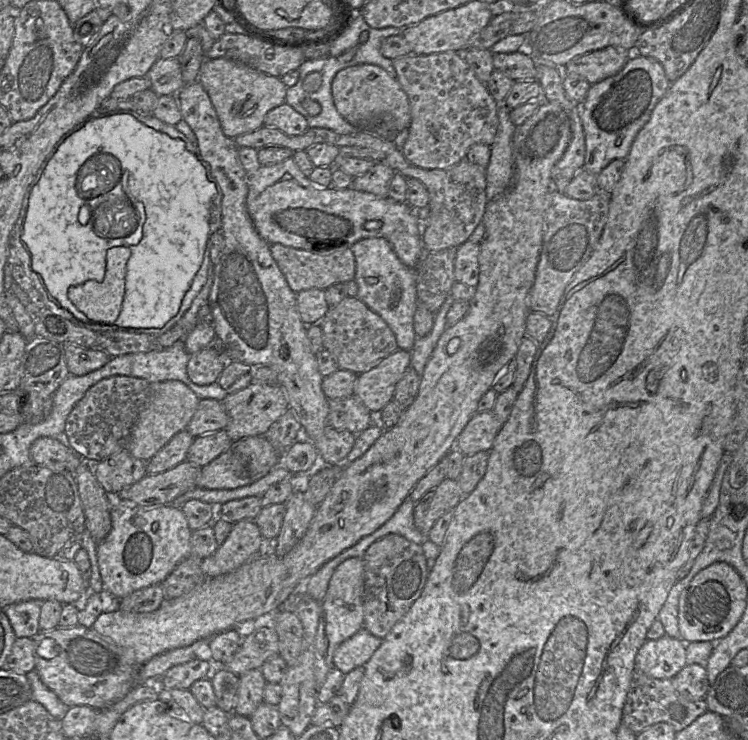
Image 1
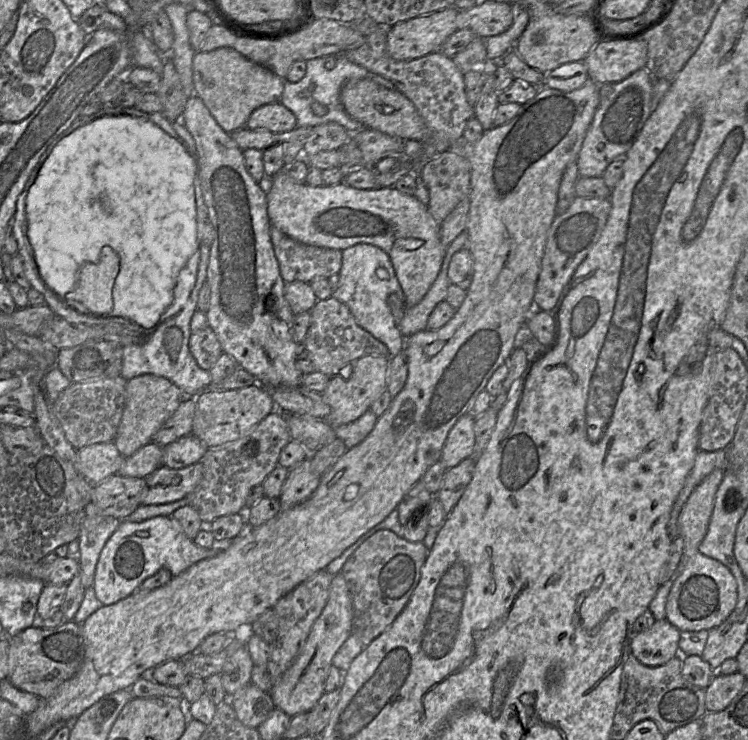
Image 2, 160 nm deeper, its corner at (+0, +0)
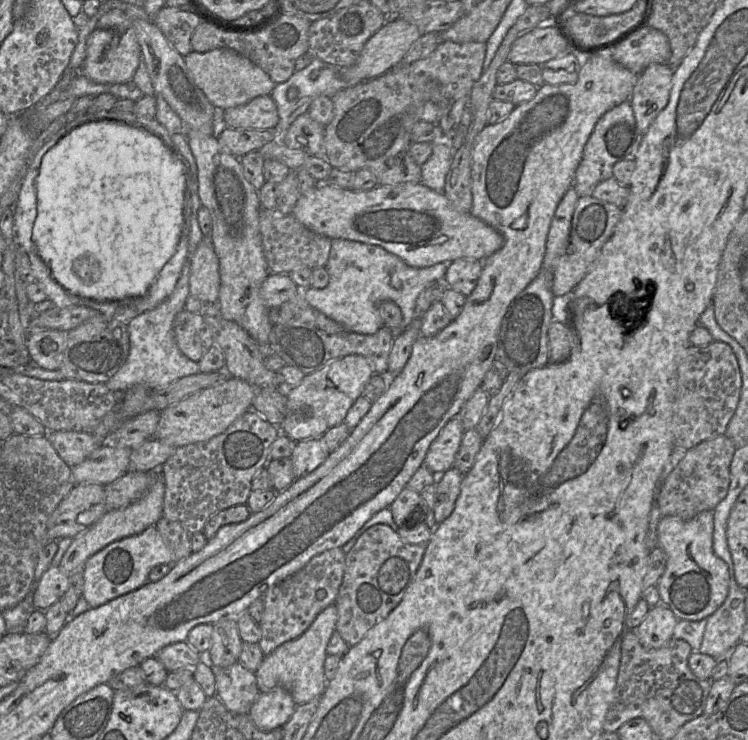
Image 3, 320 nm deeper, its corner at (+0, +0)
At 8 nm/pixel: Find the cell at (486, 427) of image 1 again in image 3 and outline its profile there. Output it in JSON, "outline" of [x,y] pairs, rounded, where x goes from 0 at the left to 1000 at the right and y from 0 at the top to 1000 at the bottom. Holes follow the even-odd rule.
{"outline":[[[614,565],[602,566],[575,600],[566,628],[583,643],[606,631],[620,585]]]}

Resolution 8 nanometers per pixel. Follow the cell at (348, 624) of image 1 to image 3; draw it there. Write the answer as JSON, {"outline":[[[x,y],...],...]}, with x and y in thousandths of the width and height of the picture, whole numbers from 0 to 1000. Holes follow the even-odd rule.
{"outline":[[[444,816],[424,831],[400,862],[378,869],[362,884],[353,886],[346,903],[340,908],[348,936],[376,928],[388,936],[397,954],[428,945],[437,926],[433,912],[436,876],[449,853],[451,838],[452,827],[448,816]]]}

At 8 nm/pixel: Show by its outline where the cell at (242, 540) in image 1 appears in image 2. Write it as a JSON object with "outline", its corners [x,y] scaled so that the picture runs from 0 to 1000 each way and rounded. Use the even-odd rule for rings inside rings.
{"outline":[[[209,697],[190,705],[176,705],[160,701],[156,716],[142,732],[128,764],[124,795],[130,808],[138,818],[148,818],[166,809],[187,796],[189,788],[198,780],[206,777],[215,768],[225,769],[234,780],[262,759],[287,751],[297,743],[287,730],[285,739],[273,741],[263,736],[250,726],[242,708],[227,697]]]}

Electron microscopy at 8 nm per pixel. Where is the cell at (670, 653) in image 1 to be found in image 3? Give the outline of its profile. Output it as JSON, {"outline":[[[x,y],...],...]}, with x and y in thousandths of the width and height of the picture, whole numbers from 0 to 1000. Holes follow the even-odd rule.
{"outline":[[[889,816],[870,820],[858,842],[846,851],[865,877],[880,877],[901,862],[901,849],[908,836]]]}

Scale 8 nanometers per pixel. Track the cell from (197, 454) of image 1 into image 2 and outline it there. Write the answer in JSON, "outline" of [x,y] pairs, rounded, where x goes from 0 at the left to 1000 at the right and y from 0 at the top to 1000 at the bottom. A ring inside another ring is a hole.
{"outline":[[[254,586],[218,604],[217,628],[242,634],[269,623],[277,604],[263,591]]]}

